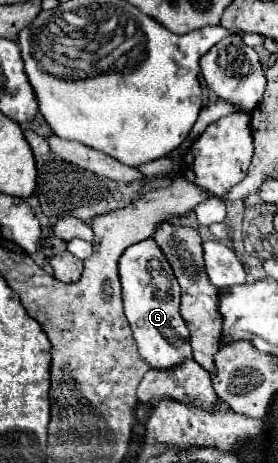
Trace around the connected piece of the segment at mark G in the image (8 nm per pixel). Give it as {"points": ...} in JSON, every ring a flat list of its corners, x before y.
{"points":[[152,238,130,246,120,256,120,282,124,312,130,322,140,356,148,360,156,370,166,370,176,366,184,358,192,358,188,328,178,314,180,286,164,252]]}

